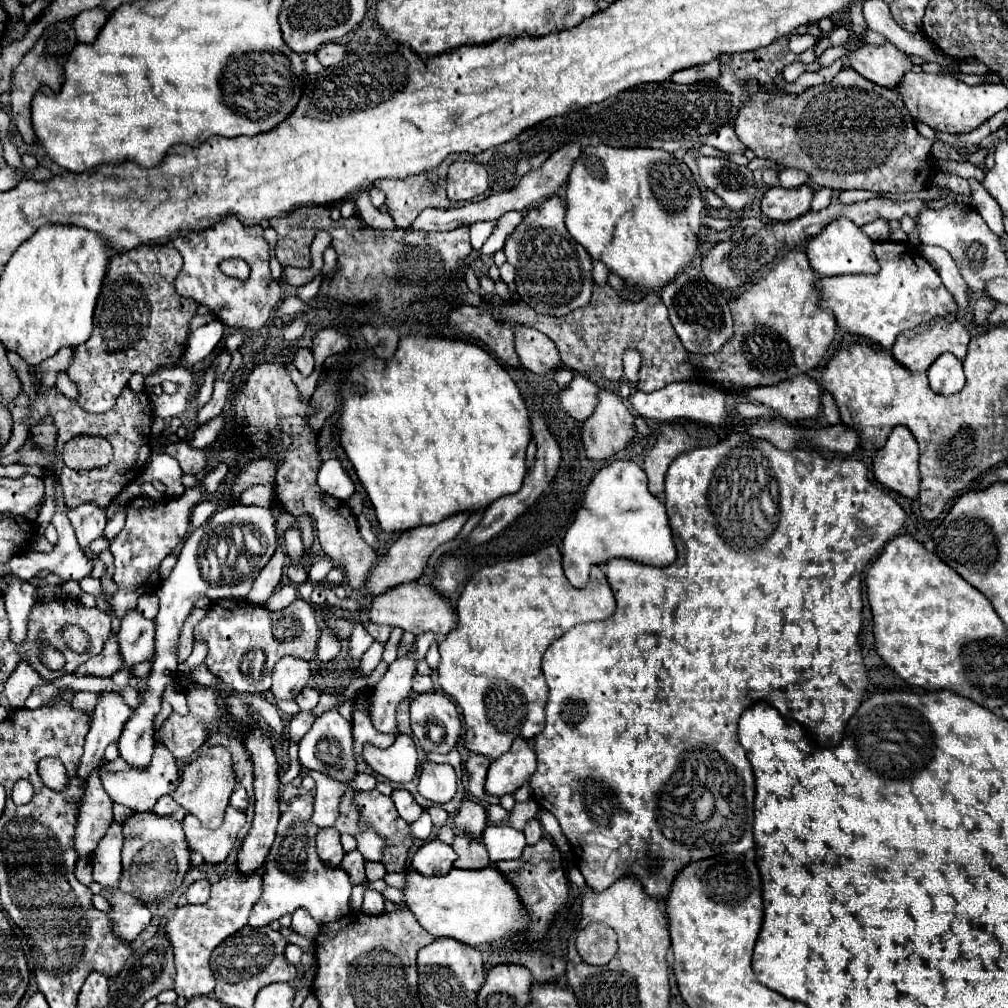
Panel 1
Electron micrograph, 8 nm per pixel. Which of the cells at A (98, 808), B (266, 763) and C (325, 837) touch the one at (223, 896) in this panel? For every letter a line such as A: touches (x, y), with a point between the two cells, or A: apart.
A: apart
B: touches (247, 871)
C: apart

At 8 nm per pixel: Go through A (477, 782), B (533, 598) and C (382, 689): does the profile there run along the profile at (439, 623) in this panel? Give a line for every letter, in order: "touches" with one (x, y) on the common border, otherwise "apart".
A: apart
B: touches (455, 625)
C: touches (429, 631)

